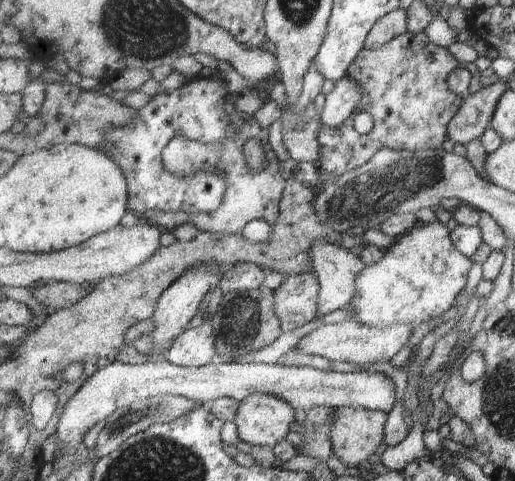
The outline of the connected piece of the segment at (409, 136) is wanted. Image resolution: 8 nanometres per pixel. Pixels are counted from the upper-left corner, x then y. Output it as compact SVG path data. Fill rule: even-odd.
M408 31L375 51L364 48L350 65L347 74L361 85L361 103L352 118L340 128L322 126L318 130L321 157L317 166L337 178L369 163L384 147L412 152L442 148L449 138L447 128L460 112L464 100L452 92L446 83L449 70L458 67L464 67L471 73L470 94L484 87L482 72L476 68L476 64L461 63L448 47L434 44L424 32ZM360 112L366 112L373 119L373 127L366 135L359 134L354 128L353 118Z

